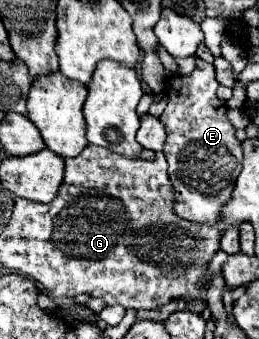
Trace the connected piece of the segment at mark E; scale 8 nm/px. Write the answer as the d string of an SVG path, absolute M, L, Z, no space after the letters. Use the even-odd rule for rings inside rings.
M198 60L192 74L170 76L166 80L164 92L170 102L160 116L168 130L162 152L166 154L168 174L176 192L174 212L188 222L208 226L220 222L220 212L230 200L236 178L242 170L242 144L234 136L236 128L226 116L226 104L216 96L218 86L214 66Z

